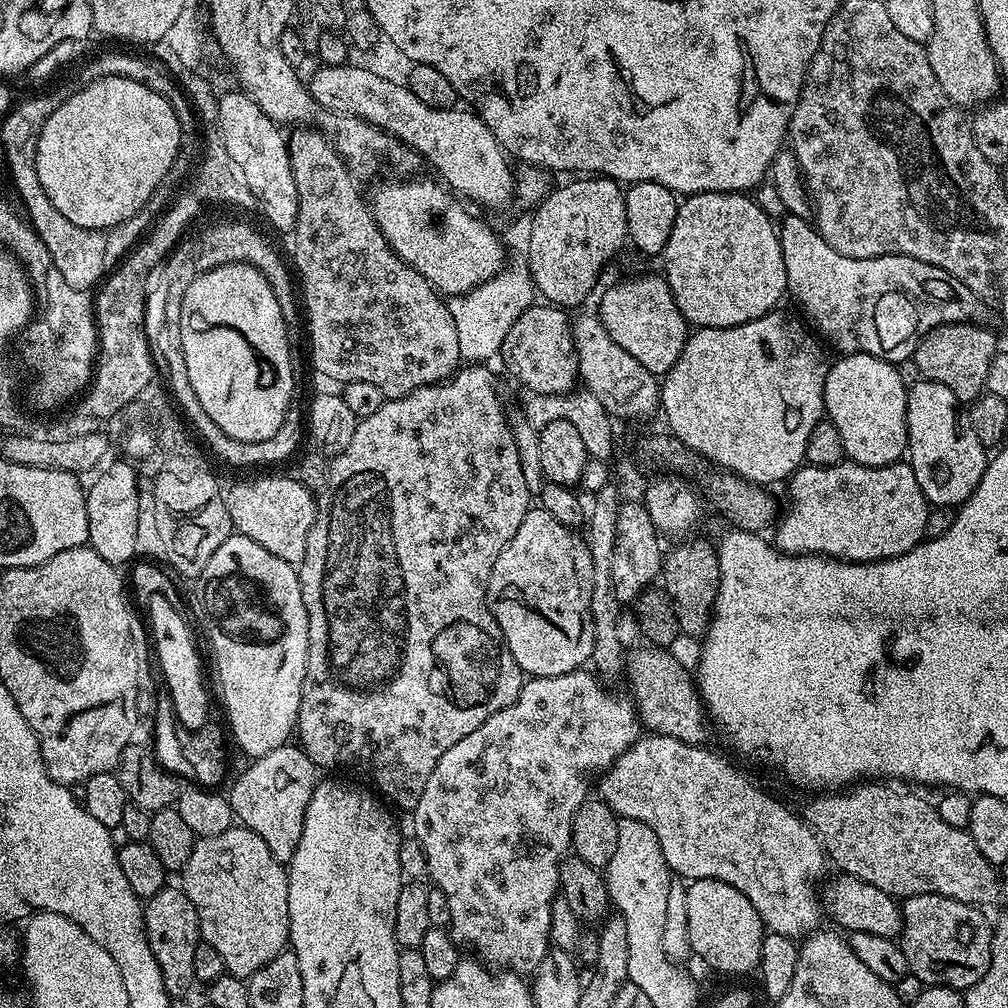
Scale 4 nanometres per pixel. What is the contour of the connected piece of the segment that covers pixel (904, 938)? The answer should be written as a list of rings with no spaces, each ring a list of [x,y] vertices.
[[[938,894],[907,897],[900,909],[898,943],[906,954],[909,973],[926,986],[957,990],[975,986],[992,961],[994,928],[980,912],[983,911],[975,904]]]

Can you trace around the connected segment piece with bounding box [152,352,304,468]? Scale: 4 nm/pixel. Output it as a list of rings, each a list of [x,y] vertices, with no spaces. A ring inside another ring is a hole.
[[[156,352],[152,355],[153,363],[156,365],[159,373],[164,377],[167,389],[174,400],[176,406],[182,411],[185,421],[206,440],[209,448],[226,463],[244,468],[246,466],[256,466],[258,464],[274,464],[290,457],[296,448],[303,441],[304,414],[299,407],[293,406],[288,409],[284,416],[282,426],[278,428],[275,434],[262,442],[246,442],[242,439],[230,438],[228,434],[217,423],[210,418],[206,410],[202,409],[202,402],[198,399],[198,394],[194,392],[194,386],[191,385],[190,374],[187,373],[186,356],[183,352]]]

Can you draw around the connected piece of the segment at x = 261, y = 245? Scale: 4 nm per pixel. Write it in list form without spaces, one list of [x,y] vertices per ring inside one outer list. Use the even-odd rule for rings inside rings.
[[[232,225],[232,227],[217,227],[212,228],[211,231],[208,232],[203,231],[198,238],[195,238],[190,242],[185,239],[181,240],[180,243],[177,244],[180,252],[177,252],[177,250],[174,249],[168,259],[171,260],[172,264],[208,264],[212,268],[217,268],[223,264],[249,264],[250,266],[254,266],[263,274],[263,276],[266,278],[266,282],[270,282],[270,286],[278,298],[278,306],[282,310],[284,317],[292,318],[292,315],[294,315],[296,312],[296,308],[298,312],[298,296],[294,291],[293,273],[290,271],[286,260],[286,265],[284,265],[284,260],[282,257],[280,257],[281,253],[277,249],[268,248],[267,244],[265,244],[265,241],[266,237],[263,238],[263,240],[260,240],[260,237],[256,236],[255,230],[250,232],[248,231],[248,228],[237,227],[235,225]]]

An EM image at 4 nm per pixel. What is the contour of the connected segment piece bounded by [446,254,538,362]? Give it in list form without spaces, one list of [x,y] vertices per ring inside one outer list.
[[[520,254],[507,261],[506,267],[494,274],[476,288],[463,292],[460,296],[447,297],[450,318],[458,330],[458,350],[461,361],[488,362],[488,359],[499,357],[502,342],[510,334],[510,326],[522,318],[522,314],[537,299],[538,293],[532,285],[532,275],[528,273],[527,255]]]

